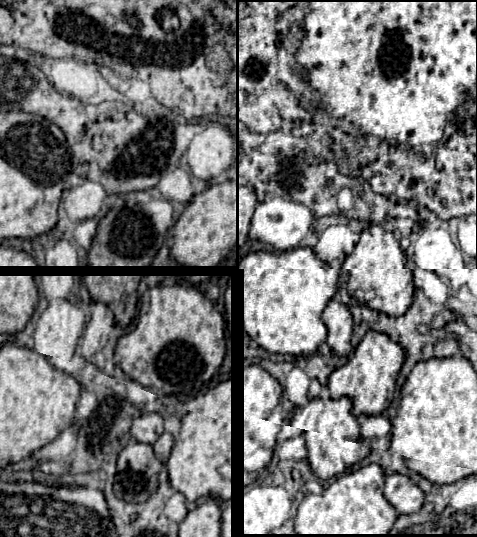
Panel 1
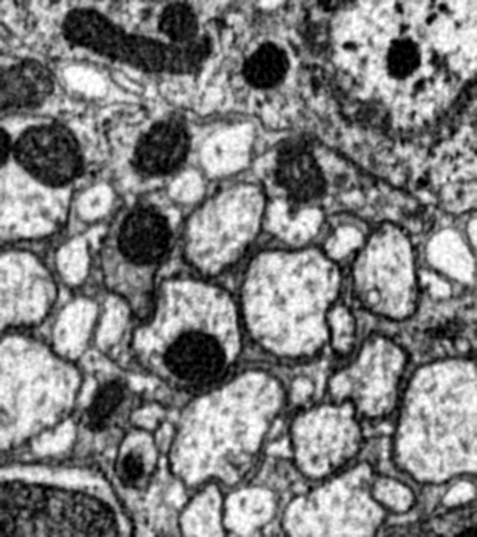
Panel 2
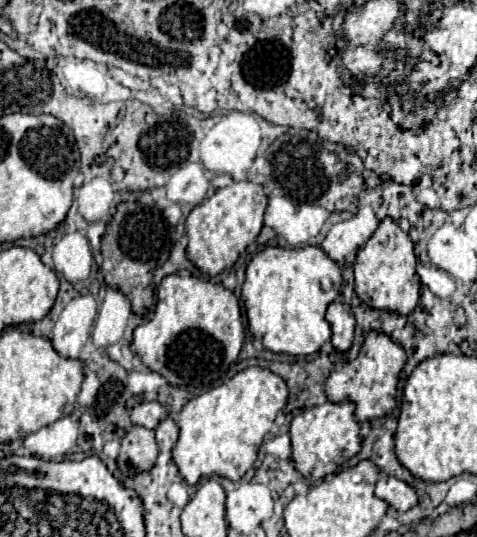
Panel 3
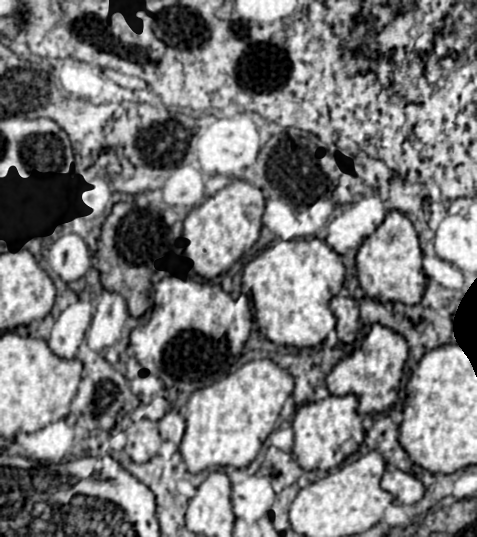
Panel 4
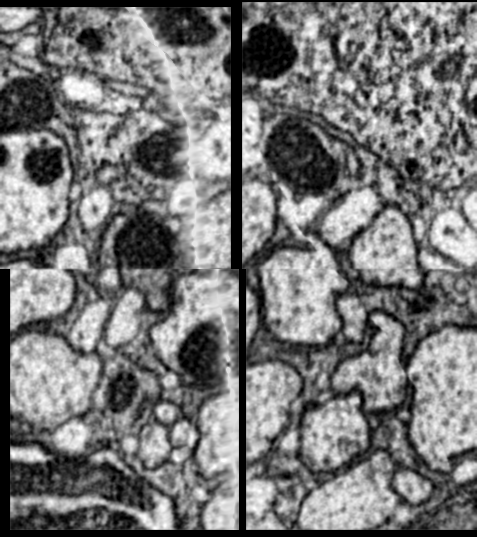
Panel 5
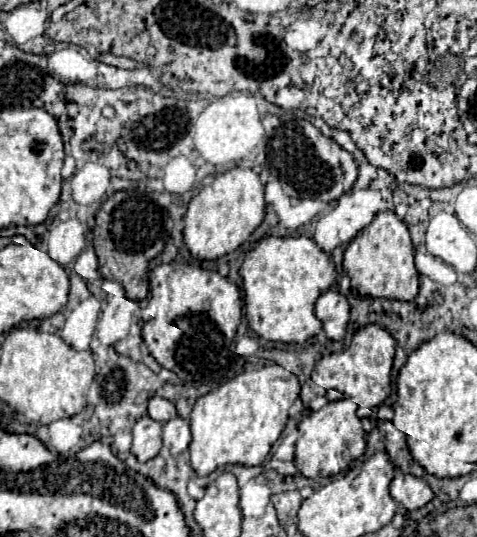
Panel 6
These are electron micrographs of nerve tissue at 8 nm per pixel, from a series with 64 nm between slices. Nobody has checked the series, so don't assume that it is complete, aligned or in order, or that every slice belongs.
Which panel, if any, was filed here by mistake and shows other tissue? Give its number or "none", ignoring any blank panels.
none

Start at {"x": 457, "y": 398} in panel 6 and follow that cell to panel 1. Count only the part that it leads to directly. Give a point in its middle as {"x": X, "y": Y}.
{"x": 447, "y": 422}

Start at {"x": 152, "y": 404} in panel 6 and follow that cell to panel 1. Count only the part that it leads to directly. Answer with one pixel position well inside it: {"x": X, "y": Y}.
{"x": 148, "y": 428}

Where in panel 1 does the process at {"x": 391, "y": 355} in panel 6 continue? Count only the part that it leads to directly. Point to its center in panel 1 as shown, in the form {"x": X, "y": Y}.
{"x": 369, "y": 380}

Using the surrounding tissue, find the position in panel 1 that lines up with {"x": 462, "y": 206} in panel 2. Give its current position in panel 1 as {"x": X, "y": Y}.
{"x": 453, "y": 205}

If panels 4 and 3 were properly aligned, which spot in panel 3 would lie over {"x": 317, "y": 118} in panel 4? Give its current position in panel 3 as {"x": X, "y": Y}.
{"x": 321, "y": 113}

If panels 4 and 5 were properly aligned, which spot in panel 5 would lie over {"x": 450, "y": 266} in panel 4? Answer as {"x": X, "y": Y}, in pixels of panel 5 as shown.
{"x": 443, "y": 262}

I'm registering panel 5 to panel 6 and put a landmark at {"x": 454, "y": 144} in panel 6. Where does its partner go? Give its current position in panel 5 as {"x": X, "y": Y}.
{"x": 458, "y": 138}

